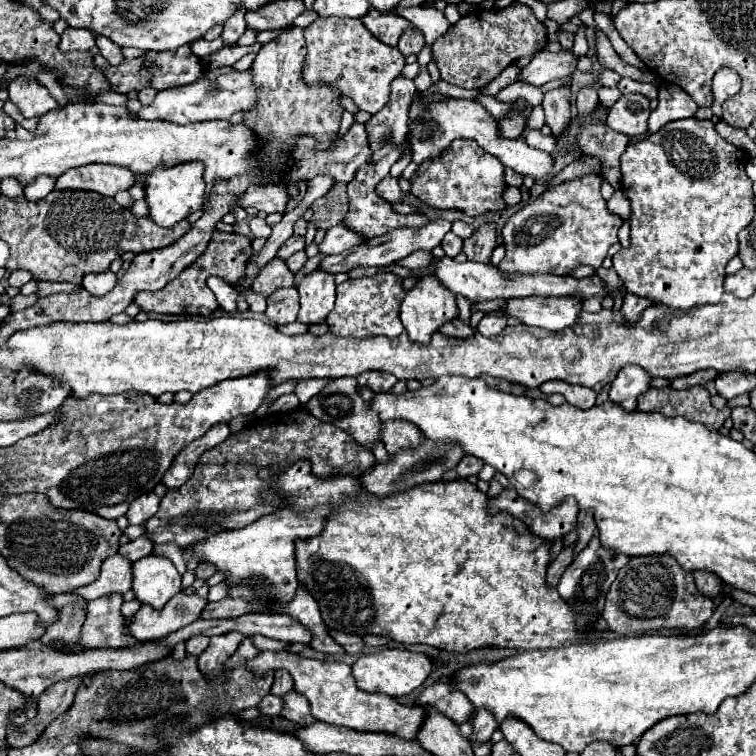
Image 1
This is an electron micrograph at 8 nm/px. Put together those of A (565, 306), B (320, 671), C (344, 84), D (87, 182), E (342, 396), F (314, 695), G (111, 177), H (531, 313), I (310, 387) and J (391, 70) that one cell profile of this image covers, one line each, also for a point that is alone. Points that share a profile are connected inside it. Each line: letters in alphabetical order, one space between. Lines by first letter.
A H
B F
C J
D G
E
I

